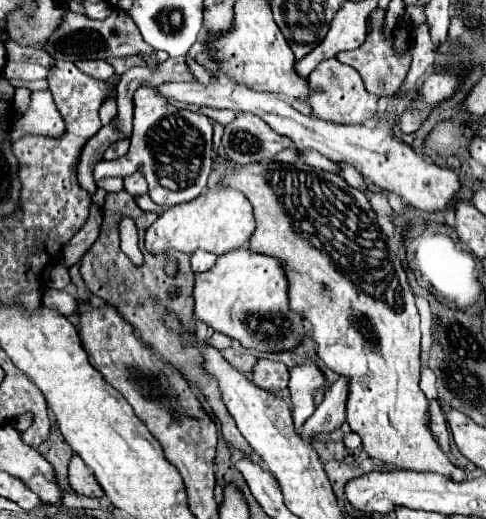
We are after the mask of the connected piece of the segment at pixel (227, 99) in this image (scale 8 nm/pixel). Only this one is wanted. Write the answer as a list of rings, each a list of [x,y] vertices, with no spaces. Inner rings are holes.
[[[422,23],[414,31],[412,39],[412,67],[402,83],[399,91],[386,103],[386,109],[380,111],[380,117],[376,125],[362,127],[362,125],[336,125],[330,121],[322,121],[318,117],[306,117],[298,113],[284,97],[274,93],[258,93],[242,83],[236,83],[227,77],[222,77],[215,83],[203,85],[196,81],[190,83],[164,83],[158,85],[158,91],[166,99],[182,101],[182,103],[194,103],[198,107],[216,107],[216,109],[232,109],[232,111],[250,111],[258,117],[262,117],[276,133],[286,135],[292,139],[292,143],[302,149],[316,149],[324,157],[332,161],[346,161],[354,169],[358,169],[362,175],[366,175],[374,185],[386,191],[394,191],[404,197],[404,201],[416,209],[422,211],[444,211],[448,203],[452,203],[458,197],[460,181],[456,173],[450,169],[442,169],[434,163],[428,163],[422,155],[416,155],[412,147],[398,141],[393,134],[393,126],[399,112],[404,111],[410,97],[416,88],[423,82],[426,71],[434,67],[436,61],[436,47],[430,39],[430,27],[428,23]]]

